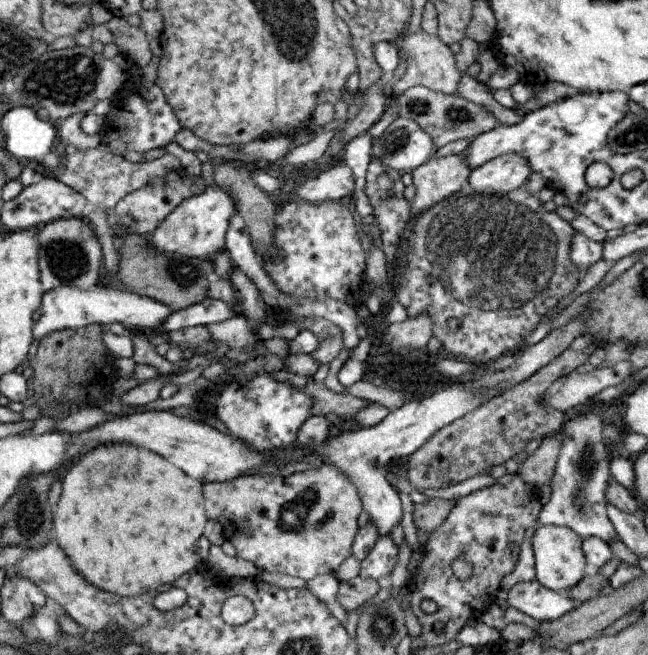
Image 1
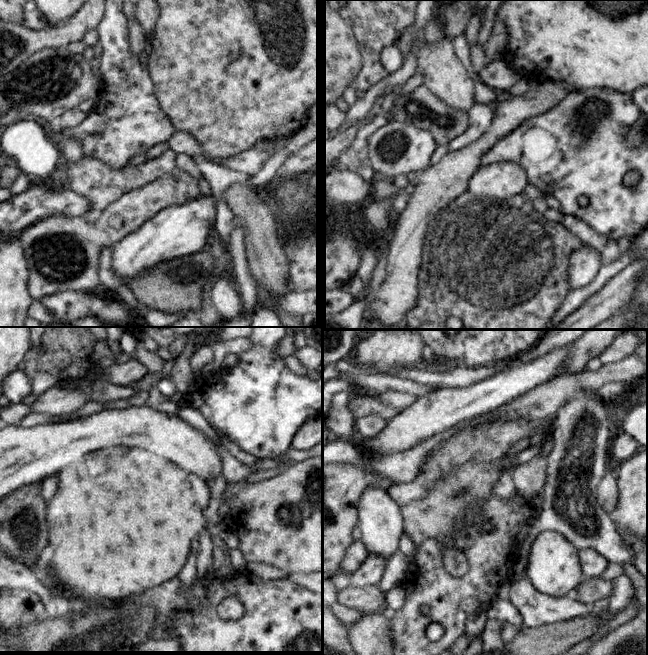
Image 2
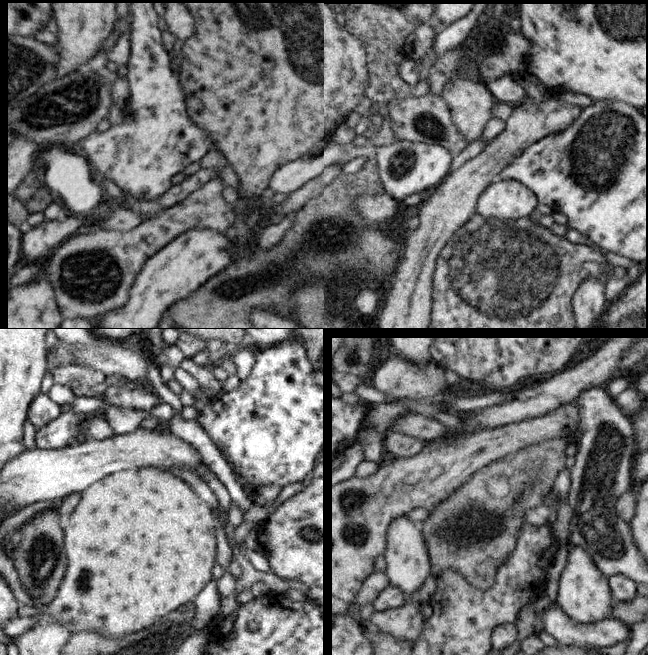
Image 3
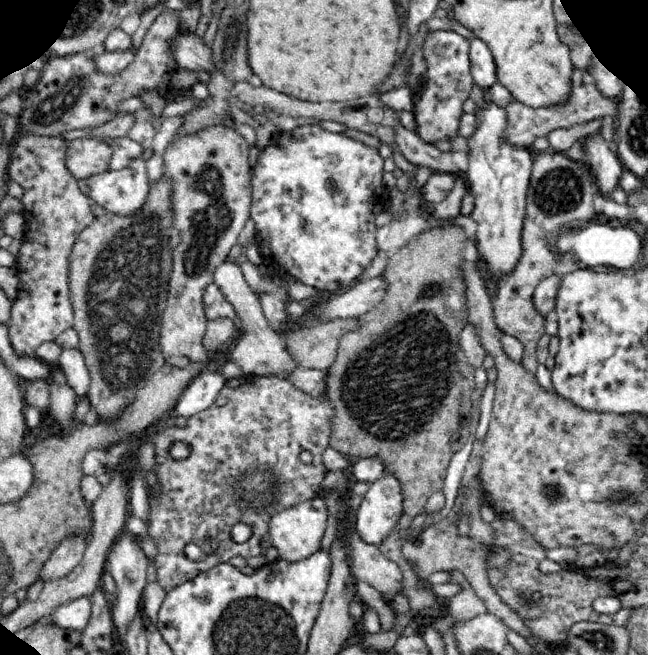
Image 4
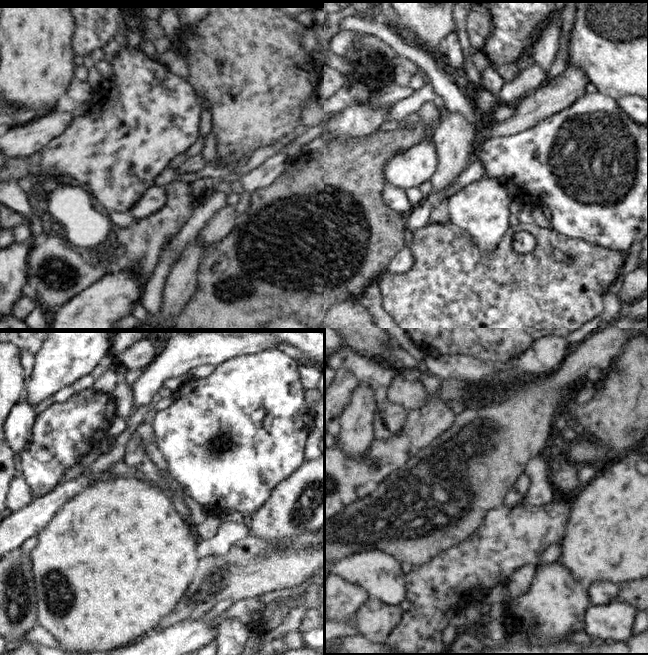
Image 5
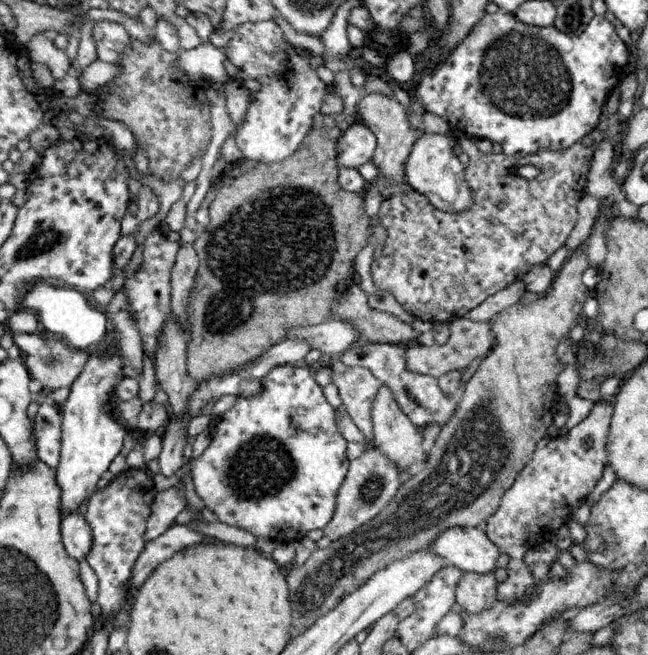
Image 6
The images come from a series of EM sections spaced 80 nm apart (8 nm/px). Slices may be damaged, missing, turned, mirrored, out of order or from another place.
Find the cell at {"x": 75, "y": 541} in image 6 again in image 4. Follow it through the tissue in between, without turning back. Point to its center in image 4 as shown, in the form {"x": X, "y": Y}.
{"x": 482, "y": 74}

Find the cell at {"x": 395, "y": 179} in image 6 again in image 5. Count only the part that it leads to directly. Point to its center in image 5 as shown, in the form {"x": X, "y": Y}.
{"x": 453, "y": 137}

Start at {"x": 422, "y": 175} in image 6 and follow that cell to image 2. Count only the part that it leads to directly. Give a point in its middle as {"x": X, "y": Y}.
{"x": 502, "y": 180}

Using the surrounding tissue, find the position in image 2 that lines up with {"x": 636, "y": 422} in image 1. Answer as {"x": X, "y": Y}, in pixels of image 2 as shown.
{"x": 633, "y": 425}

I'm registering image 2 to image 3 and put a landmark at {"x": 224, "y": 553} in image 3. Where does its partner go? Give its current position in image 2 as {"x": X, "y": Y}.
{"x": 204, "y": 534}

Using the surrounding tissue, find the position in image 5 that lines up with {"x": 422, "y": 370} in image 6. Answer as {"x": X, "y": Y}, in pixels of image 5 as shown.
{"x": 403, "y": 400}

